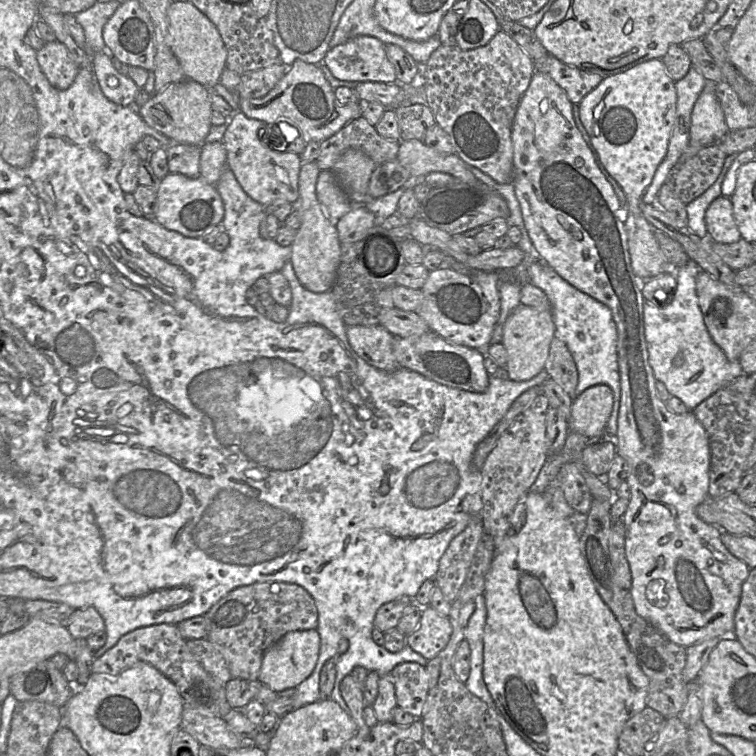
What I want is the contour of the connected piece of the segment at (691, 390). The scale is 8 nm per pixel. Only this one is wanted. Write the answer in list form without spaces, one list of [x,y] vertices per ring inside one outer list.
[[[688,266],[671,268],[675,274],[676,291],[672,301],[658,307],[644,299],[644,335],[648,361],[656,380],[662,382],[671,396],[679,398],[689,410],[730,382],[745,374],[737,361],[730,361],[713,341],[704,322],[696,293],[696,277]]]

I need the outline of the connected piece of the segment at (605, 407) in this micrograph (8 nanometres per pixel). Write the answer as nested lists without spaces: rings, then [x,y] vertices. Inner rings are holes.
[[[605,384],[587,388],[572,403],[569,429],[589,439],[605,433],[606,424],[613,409],[613,392]]]

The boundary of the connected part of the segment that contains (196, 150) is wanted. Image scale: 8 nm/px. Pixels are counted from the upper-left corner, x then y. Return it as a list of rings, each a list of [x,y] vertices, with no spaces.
[[[174,144],[166,149],[170,173],[179,173],[190,178],[200,176],[201,146]]]

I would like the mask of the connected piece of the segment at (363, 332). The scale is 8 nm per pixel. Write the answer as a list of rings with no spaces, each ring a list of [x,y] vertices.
[[[347,326],[346,334],[352,350],[369,365],[385,372],[401,368],[393,353],[394,335],[384,327]]]

